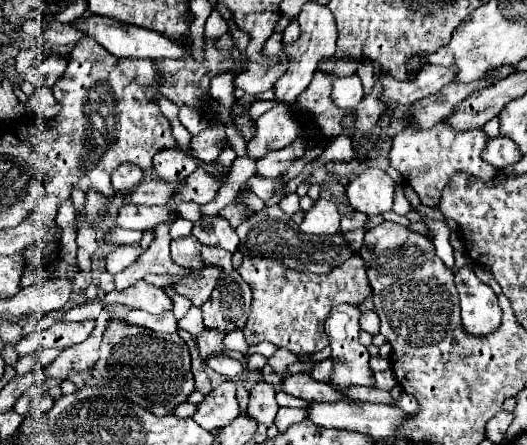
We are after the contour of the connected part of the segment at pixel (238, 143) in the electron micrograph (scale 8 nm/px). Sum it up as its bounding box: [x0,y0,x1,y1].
[225,124,245,156]

